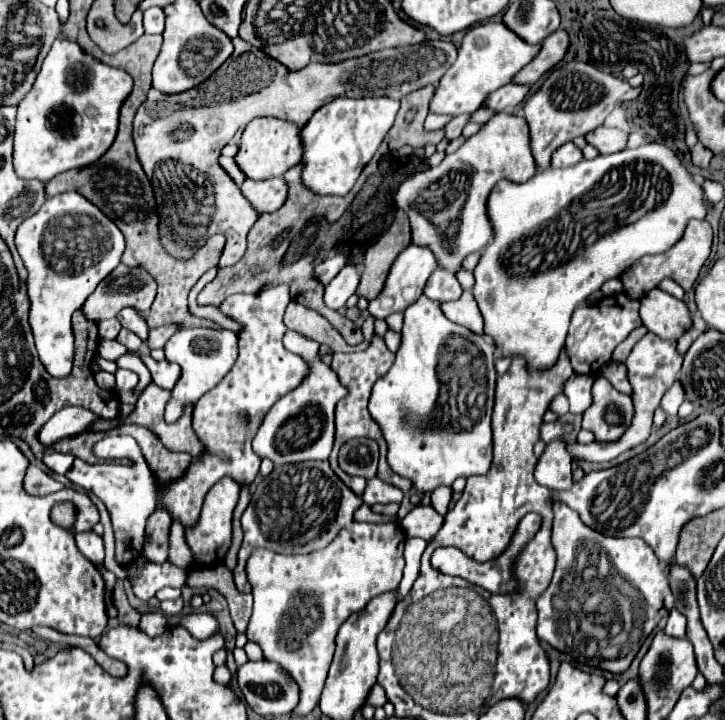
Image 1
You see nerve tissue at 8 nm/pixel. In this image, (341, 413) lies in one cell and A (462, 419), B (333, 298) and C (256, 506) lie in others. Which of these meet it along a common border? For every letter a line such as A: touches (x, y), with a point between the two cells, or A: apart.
A: touches (381, 430)
B: apart
C: touches (342, 480)

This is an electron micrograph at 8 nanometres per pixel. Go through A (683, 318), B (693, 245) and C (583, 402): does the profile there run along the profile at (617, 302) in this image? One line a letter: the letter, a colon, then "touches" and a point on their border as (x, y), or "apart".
A: touches (639, 313)
B: touches (628, 296)
C: touches (585, 374)

